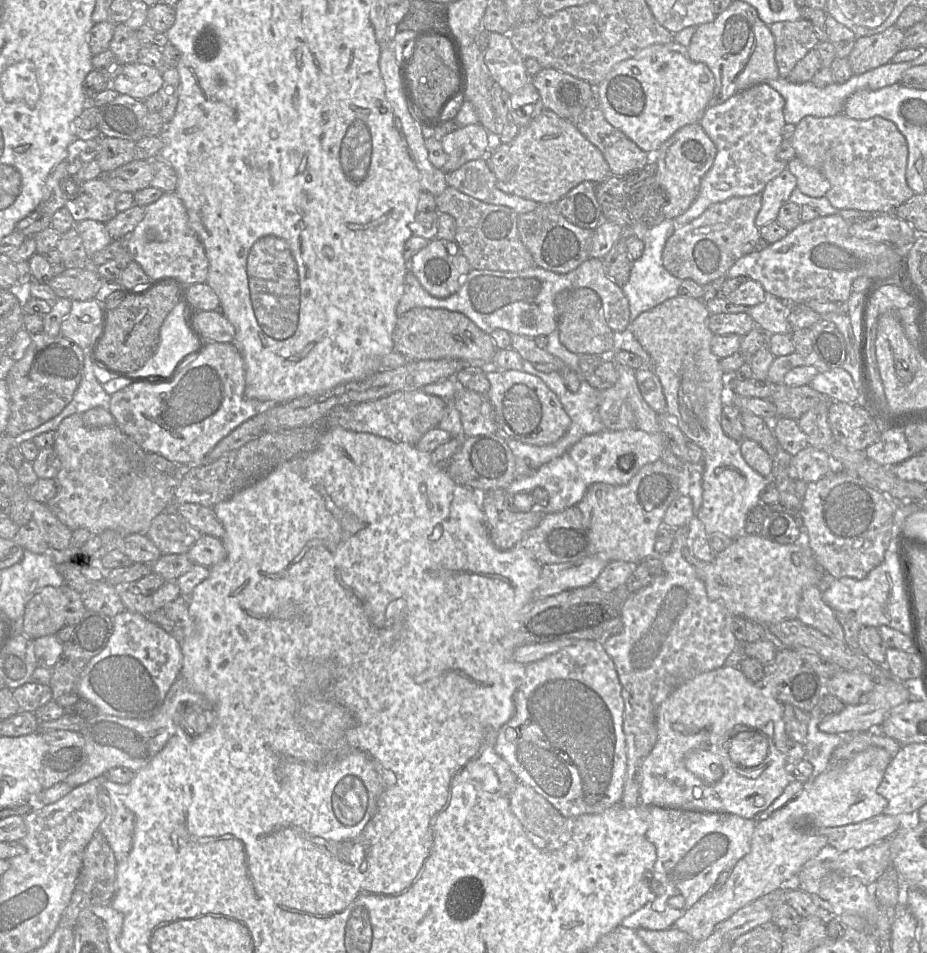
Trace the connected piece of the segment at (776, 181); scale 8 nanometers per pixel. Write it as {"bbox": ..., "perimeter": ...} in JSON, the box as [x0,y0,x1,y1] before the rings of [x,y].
{"bbox":[755,168,796,228],"perimeter":[[[787,168],[768,182],[761,193],[762,206],[755,220],[758,228],[777,219],[780,208],[790,201],[796,186],[796,177]]]}

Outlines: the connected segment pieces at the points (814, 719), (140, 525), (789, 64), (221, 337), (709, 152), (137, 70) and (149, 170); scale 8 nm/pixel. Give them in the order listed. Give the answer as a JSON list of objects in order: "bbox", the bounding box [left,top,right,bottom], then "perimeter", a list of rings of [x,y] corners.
[{"bbox":[804,704,853,777],"perimeter":[[[818,704],[808,713],[810,720],[804,744],[804,759],[812,764],[812,777],[816,777],[831,765],[833,751],[853,733],[829,734],[820,731],[818,726],[824,714]]]},{"bbox":[46,414,178,536],"perimeter":[[[73,414],[66,417],[61,421],[56,430],[56,439],[54,441],[54,449],[59,459],[59,472],[55,478],[57,493],[56,495],[48,501],[46,504],[53,514],[71,531],[78,528],[86,528],[91,534],[101,534],[105,530],[113,530],[120,533],[122,536],[128,536],[133,533],[146,533],[152,520],[159,515],[165,508],[169,505],[174,505],[174,489],[178,482],[174,479],[173,475],[165,475],[152,468],[150,465],[146,465],[143,472],[136,472],[129,465],[127,459],[125,458],[124,452],[124,442],[129,438],[116,424],[111,426],[102,427],[89,427],[85,425],[82,414]]]},{"bbox":[769,19,820,78],"perimeter":[[[804,19],[776,22],[769,26],[775,39],[775,61],[780,77],[787,78],[794,66],[820,42],[812,24]]]},{"bbox":[192,311,235,343],"perimeter":[[[196,311],[192,325],[197,333],[210,342],[233,343],[235,328],[221,311]]]},{"bbox":[653,123,717,219],"perimeter":[[[693,123],[677,130],[653,155],[657,164],[657,179],[668,194],[664,207],[665,219],[675,219],[683,214],[695,201],[704,175],[712,167],[717,147],[706,134],[701,124]]]},{"bbox":[111,62,163,100],"perimeter":[[[134,62],[121,68],[111,88],[119,94],[145,100],[157,93],[163,83],[162,70]]]},{"bbox":[102,159,157,193],"perimeter":[[[135,159],[117,169],[104,172],[102,178],[111,188],[123,193],[135,193],[151,186],[157,170],[157,159],[138,160]]]}]

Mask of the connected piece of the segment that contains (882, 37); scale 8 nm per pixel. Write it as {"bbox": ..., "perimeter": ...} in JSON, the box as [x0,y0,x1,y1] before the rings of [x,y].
{"bbox":[847,25,904,75],"perimeter":[[[893,25],[881,33],[857,37],[847,57],[854,75],[863,74],[892,61],[901,49],[904,31]]]}

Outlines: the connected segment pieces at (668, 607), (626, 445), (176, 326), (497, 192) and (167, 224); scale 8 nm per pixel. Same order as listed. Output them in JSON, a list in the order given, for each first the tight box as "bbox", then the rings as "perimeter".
[{"bbox":[603,527,740,808],"perimeter":[[[679,527],[675,529],[675,539],[672,544],[671,550],[661,557],[664,572],[658,576],[650,585],[642,588],[641,590],[633,593],[624,604],[620,618],[623,621],[624,629],[620,634],[608,636],[603,640],[604,648],[607,654],[611,657],[616,667],[618,677],[622,687],[622,697],[624,702],[624,715],[623,715],[623,732],[626,740],[627,747],[627,764],[625,773],[625,784],[622,799],[619,804],[625,808],[634,808],[640,804],[639,790],[641,779],[641,767],[644,759],[649,755],[657,741],[656,729],[656,714],[661,703],[680,685],[684,682],[694,678],[696,675],[723,667],[727,657],[738,647],[740,644],[733,633],[734,617],[724,606],[712,601],[706,591],[704,582],[698,577],[697,572],[692,564],[690,564],[683,555],[683,548],[688,544],[688,527]]]},{"bbox":[504,429,666,512],"perimeter":[[[627,429],[586,435],[562,456],[540,466],[533,475],[517,477],[504,491],[514,499],[520,498],[520,501],[523,493],[532,493],[531,512],[560,512],[576,506],[595,483],[614,486],[627,484],[643,466],[661,459],[665,446],[666,436],[663,432]]]},{"bbox":[119,303,197,378],"perimeter":[[[179,303],[164,320],[160,330],[160,343],[153,357],[140,370],[119,372],[122,378],[170,375],[181,360],[197,346],[196,338],[190,333],[183,319],[184,308]]]},{"bbox":[445,158,539,214],"perimeter":[[[486,158],[471,160],[457,170],[445,173],[447,184],[480,201],[504,205],[517,214],[535,210],[539,203],[517,195],[508,194],[496,185],[496,177]]]},{"bbox":[125,192,209,286],"perimeter":[[[166,192],[156,202],[145,207],[143,219],[125,239],[125,246],[132,261],[138,263],[152,281],[173,278],[184,286],[207,281],[209,261],[201,241],[189,225],[186,208],[176,192]]]}]

